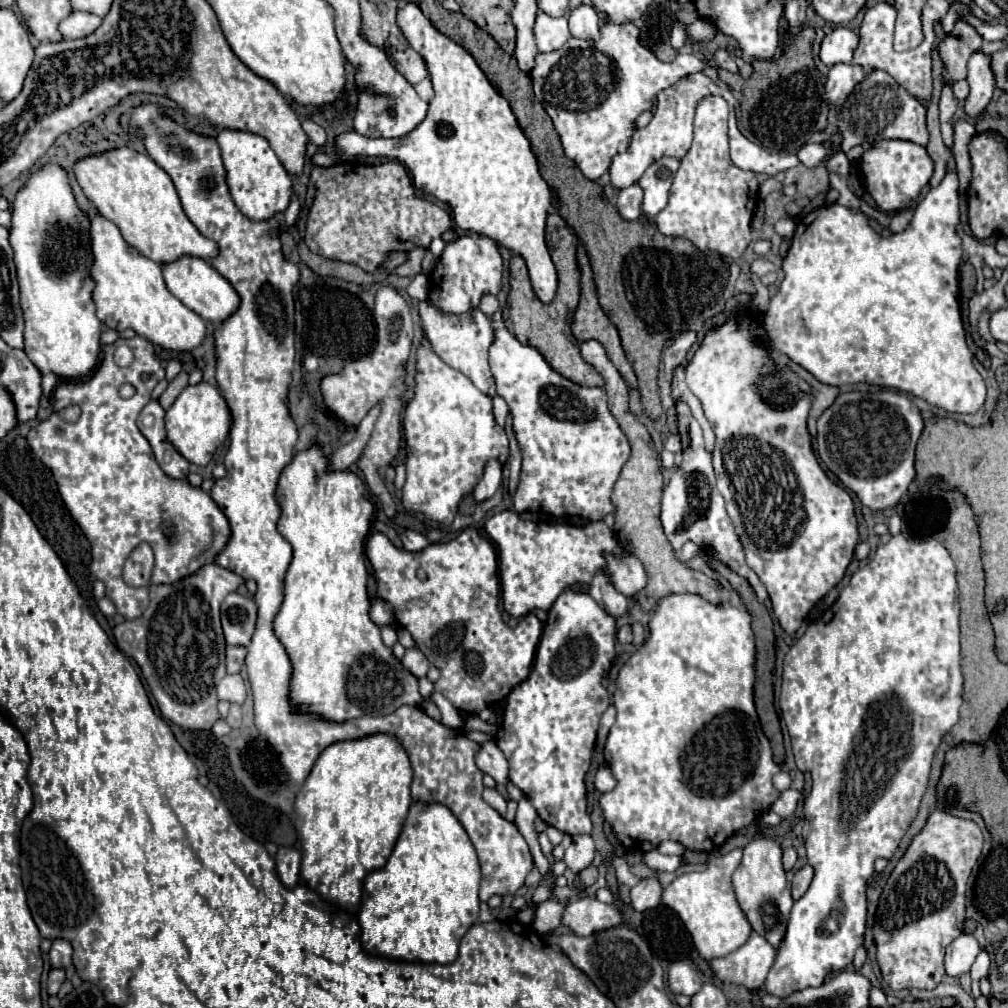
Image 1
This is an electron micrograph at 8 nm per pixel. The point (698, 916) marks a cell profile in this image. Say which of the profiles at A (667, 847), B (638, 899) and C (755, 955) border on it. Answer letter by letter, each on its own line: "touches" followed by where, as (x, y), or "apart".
A: apart
B: touches (662, 893)
C: touches (732, 950)

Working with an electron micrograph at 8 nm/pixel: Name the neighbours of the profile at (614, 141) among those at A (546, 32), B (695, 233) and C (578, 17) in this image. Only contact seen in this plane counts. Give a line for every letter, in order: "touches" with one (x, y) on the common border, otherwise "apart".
A: touches (555, 49)
B: apart
C: touches (590, 39)

